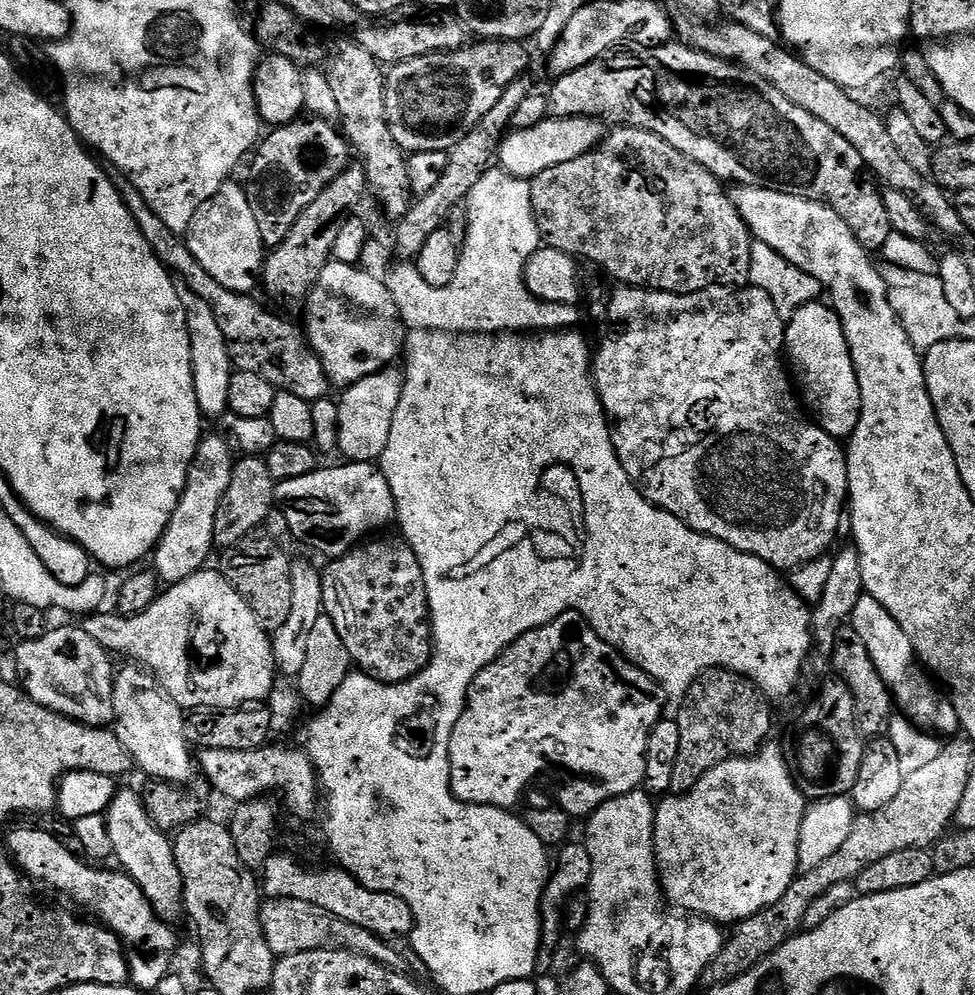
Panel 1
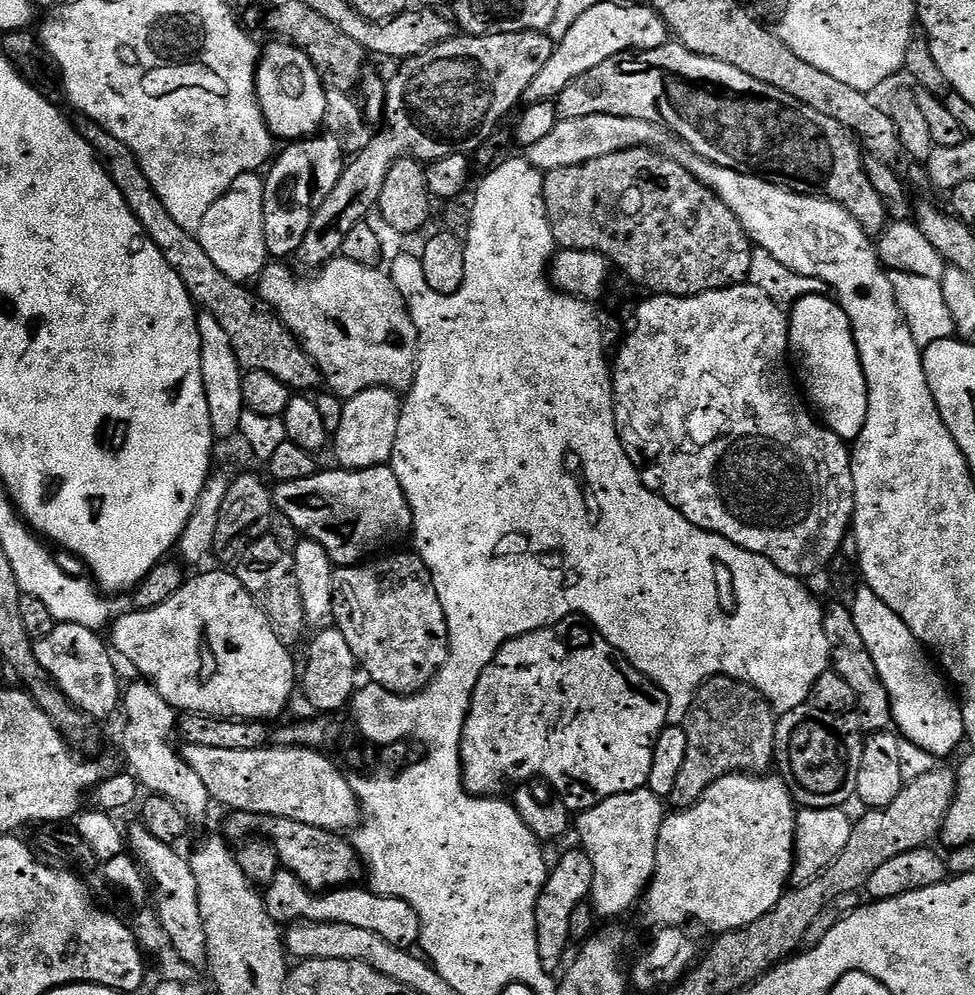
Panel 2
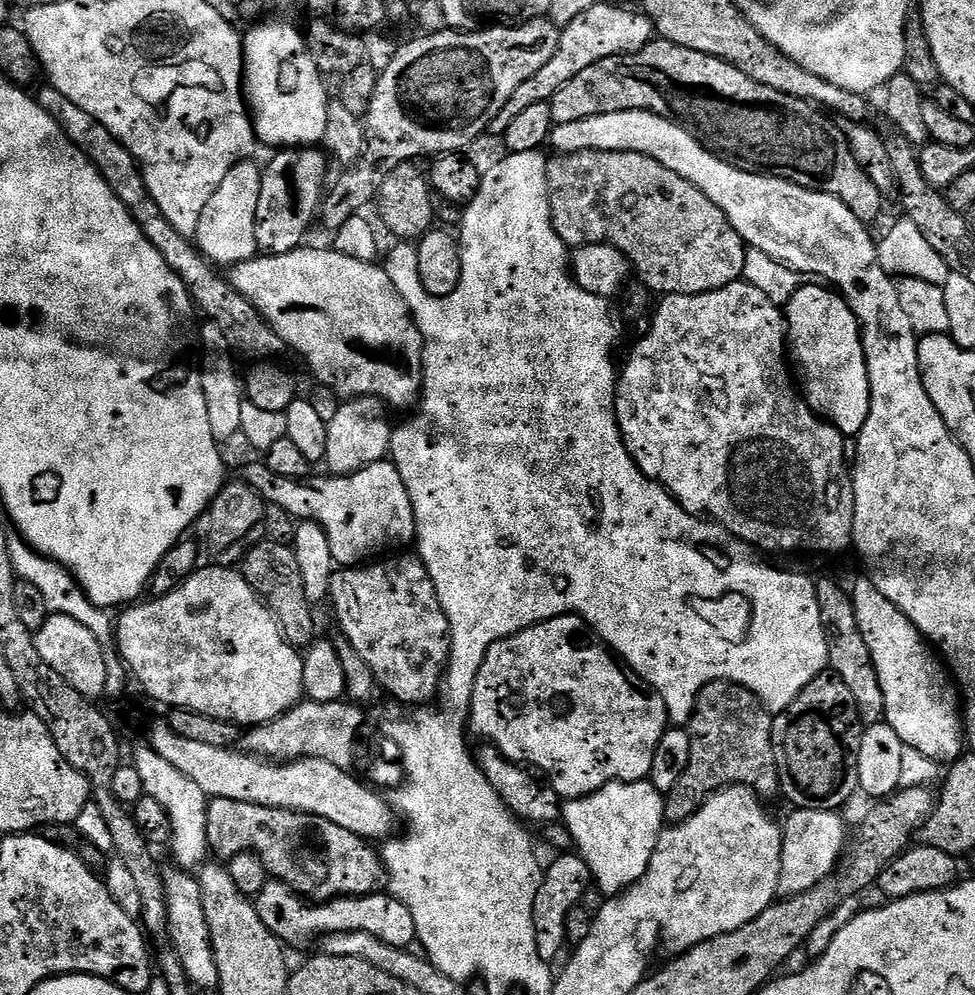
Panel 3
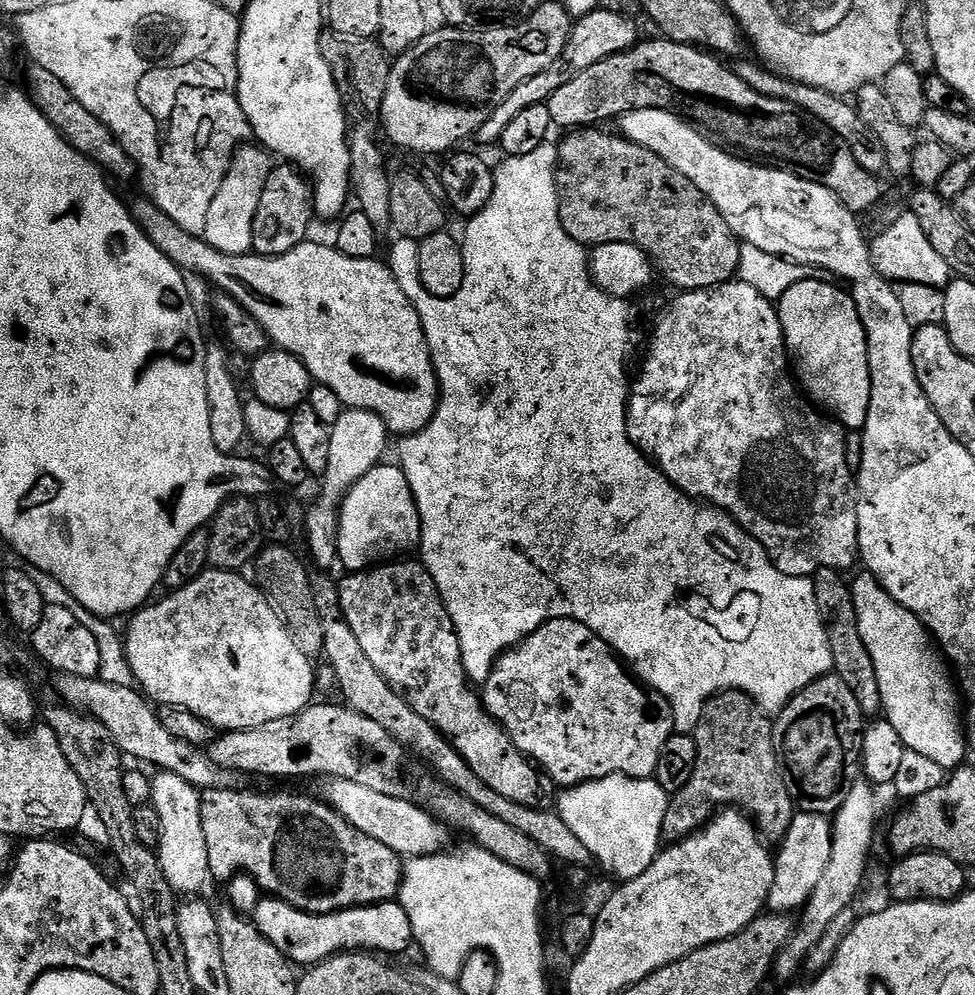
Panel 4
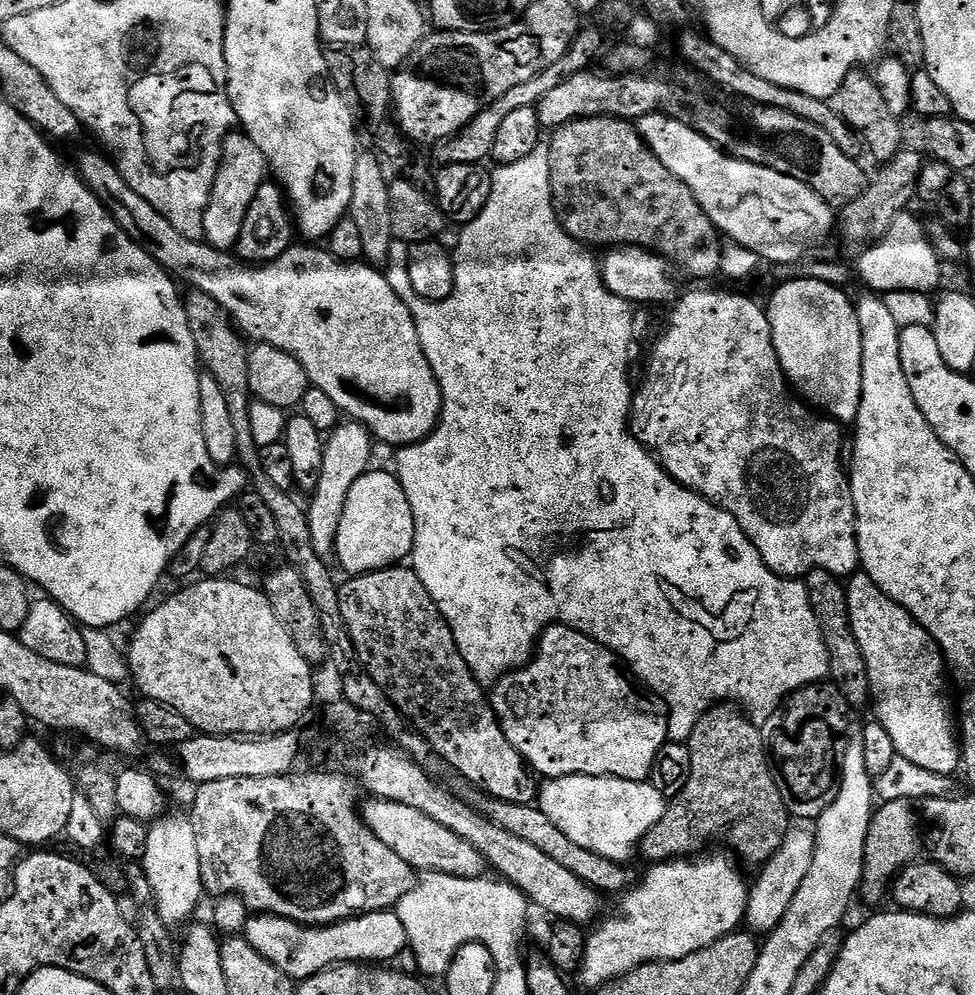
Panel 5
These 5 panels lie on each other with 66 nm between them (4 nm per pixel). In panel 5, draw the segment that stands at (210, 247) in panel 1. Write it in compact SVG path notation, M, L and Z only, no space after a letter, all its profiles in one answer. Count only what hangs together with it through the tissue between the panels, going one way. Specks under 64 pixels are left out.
M243 130L229 132L224 140L224 155L220 158L218 174L204 215L204 240L207 243L225 250L235 249L250 202L254 202L254 194L258 194L260 187L266 183L267 176L264 175L269 175L269 172L270 165L260 145L255 144Z

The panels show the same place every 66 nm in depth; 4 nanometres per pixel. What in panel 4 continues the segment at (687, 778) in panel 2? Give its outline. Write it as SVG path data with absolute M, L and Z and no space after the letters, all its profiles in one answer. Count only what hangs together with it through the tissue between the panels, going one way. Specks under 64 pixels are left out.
M719 692L717 696L704 703L700 721L694 733L698 762L694 762L694 774L690 774L690 782L682 786L668 801L666 818L662 822L661 837L665 841L675 842L685 840L693 832L700 831L708 823L710 817L717 810L724 810L731 806L736 810L743 810L756 825L756 831L768 842L779 842L790 830L792 817L797 815L798 809L792 803L792 795L784 780L784 773L780 767L780 759L772 745L773 721L755 704L745 692Z

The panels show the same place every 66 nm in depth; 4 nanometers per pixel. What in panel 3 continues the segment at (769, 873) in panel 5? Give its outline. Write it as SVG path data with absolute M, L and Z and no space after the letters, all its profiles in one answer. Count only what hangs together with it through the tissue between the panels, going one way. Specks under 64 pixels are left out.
M796 808L788 821L783 821L781 897L797 896L813 888L819 880L825 880L835 872L846 852L844 820L839 811L806 810Z

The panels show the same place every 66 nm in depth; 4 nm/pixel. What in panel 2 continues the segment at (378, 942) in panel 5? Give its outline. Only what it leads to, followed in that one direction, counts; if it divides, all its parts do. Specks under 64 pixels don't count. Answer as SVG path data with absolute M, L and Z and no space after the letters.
M278 870L266 888L266 907L270 918L280 926L287 926L297 920L342 922L346 926L358 926L361 930L374 930L378 938L399 948L411 949L419 941L418 914L414 914L414 910L405 900L393 896L379 896L364 886L352 887L341 886L321 893L313 892L293 872Z

